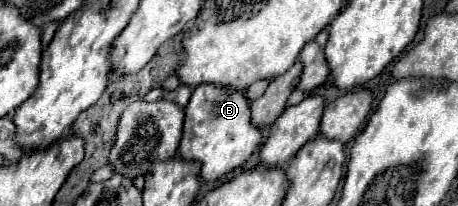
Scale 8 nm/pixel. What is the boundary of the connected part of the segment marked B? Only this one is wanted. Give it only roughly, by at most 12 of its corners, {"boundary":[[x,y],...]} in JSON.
{"boundary":[[202,83],[184,119],[182,159],[216,181],[258,149],[244,89]]}

